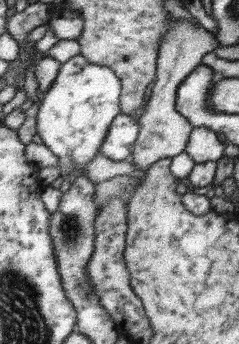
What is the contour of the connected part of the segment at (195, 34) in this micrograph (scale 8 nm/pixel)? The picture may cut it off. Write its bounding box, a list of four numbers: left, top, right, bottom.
[133,18,221,172]

